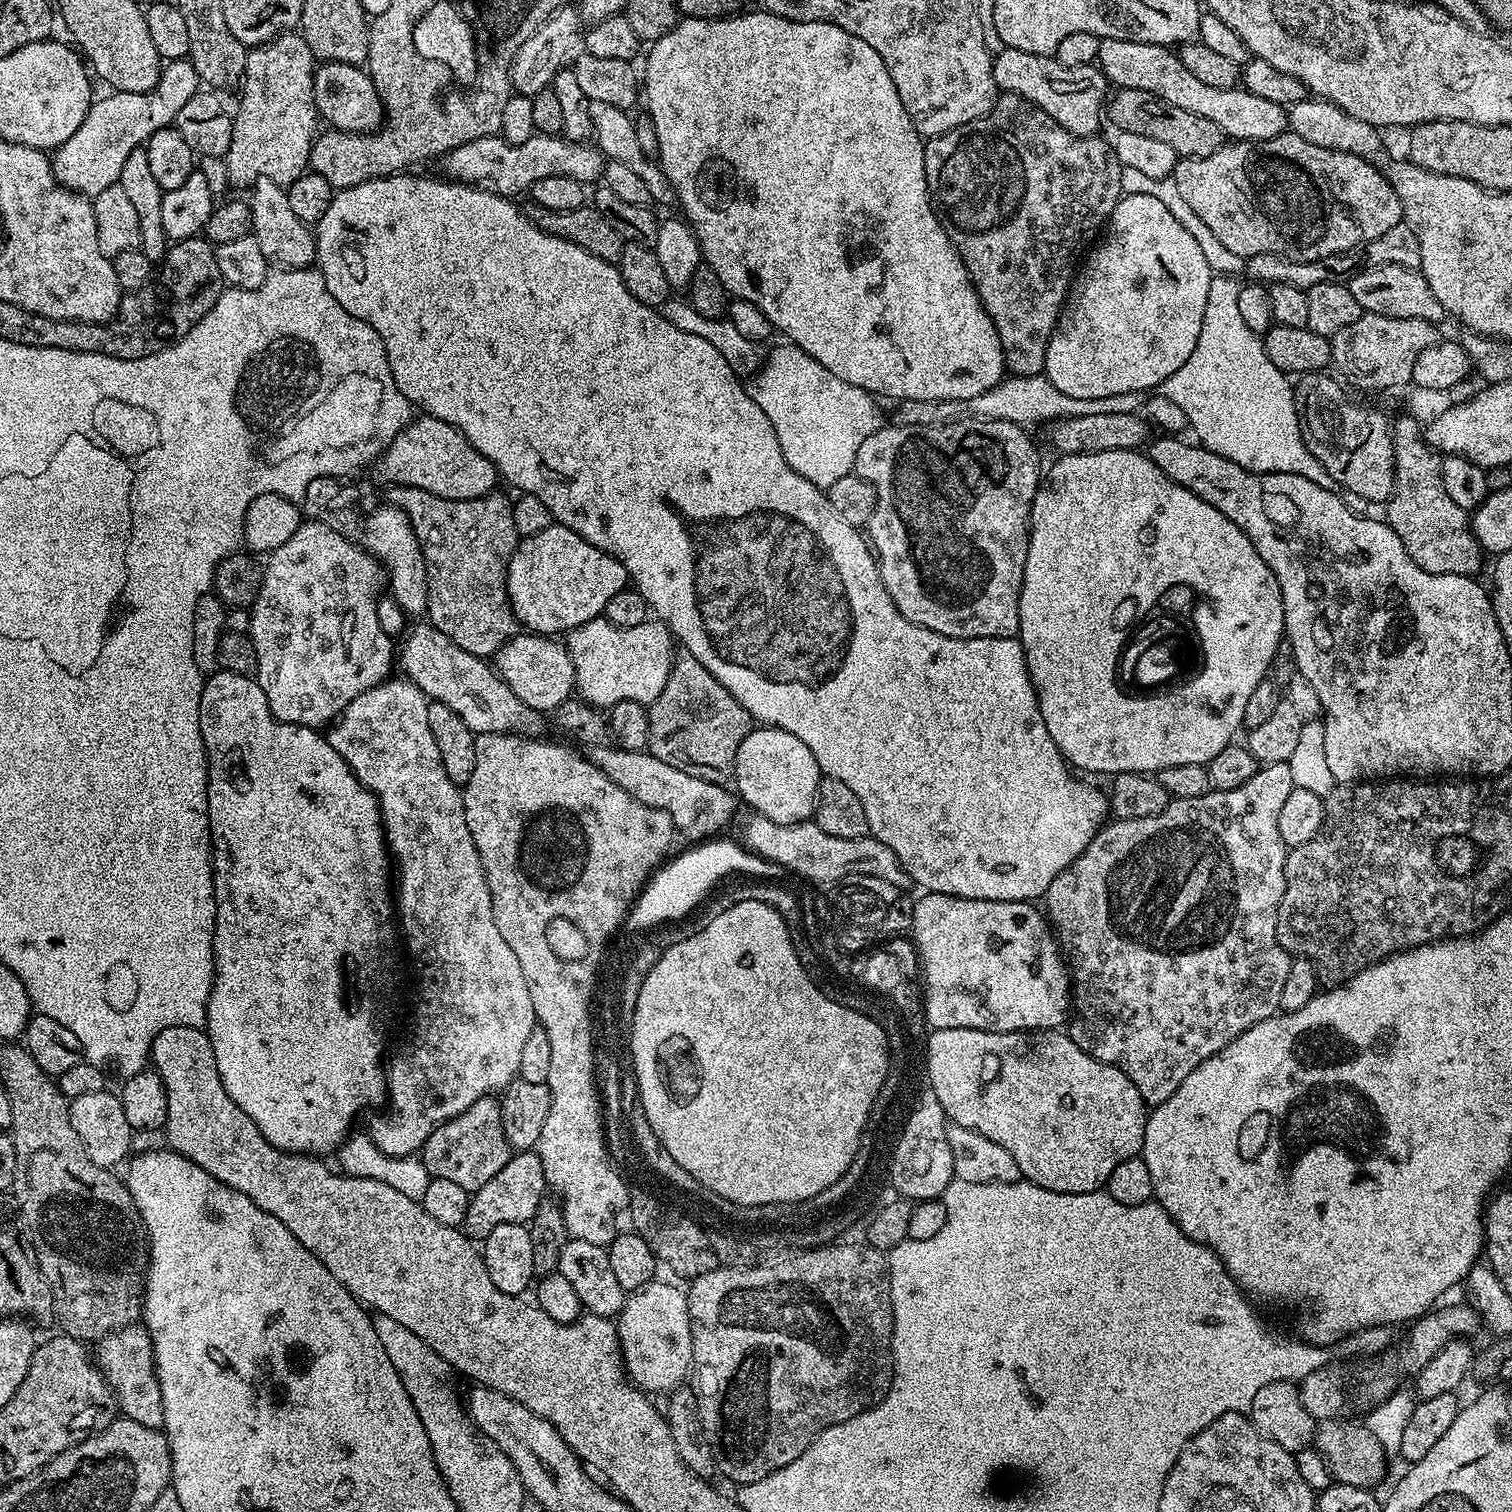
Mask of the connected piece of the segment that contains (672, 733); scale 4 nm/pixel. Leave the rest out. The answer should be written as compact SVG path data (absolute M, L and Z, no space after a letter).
M680 650L675 653L670 678L662 694L648 708L650 742L647 752L662 758L670 766L694 774L694 778L727 785L734 777L734 762L738 746L754 727L751 714L694 658L694 654Z

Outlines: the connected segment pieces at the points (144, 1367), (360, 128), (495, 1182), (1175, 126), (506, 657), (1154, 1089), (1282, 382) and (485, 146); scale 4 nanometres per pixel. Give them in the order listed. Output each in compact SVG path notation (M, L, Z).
M143 1323L127 1324L116 1332L106 1334L94 1344L94 1363L106 1378L106 1382L116 1394L118 1408L127 1419L142 1422L142 1426L164 1427L164 1407L162 1390L156 1377L156 1359L152 1349L152 1339Z
M342 62L321 63L315 69L312 77L314 82L314 102L319 119L324 120L325 125L331 126L338 132L375 132L386 119L384 103L380 97L380 92L374 86L372 77L359 64L343 64Z
M539 1151L516 1152L508 1159L506 1166L502 1166L502 1170L498 1170L498 1174L486 1182L486 1186L471 1193L463 1222L467 1235L483 1238L490 1234L490 1230L503 1224L528 1224L534 1218L540 1203L546 1199L547 1188Z
M1116 88L1106 104L1106 116L1113 120L1117 129L1134 134L1143 134L1149 138L1161 140L1175 150L1177 157L1206 158L1223 148L1226 137L1222 129L1210 118L1201 118L1199 114L1190 114L1190 110L1181 110L1178 106L1150 94L1146 90Z
M517 634L512 640L507 640L494 657L495 671L500 677L534 710L545 714L555 713L562 702L573 699L576 692L576 675L574 662L570 658L567 647L559 644L559 639L539 634Z
M1288 763L1269 764L1234 790L1209 790L1194 798L1172 798L1162 814L1154 814L1150 818L1113 819L1101 827L1090 846L1086 846L1077 860L1062 870L1062 874L1058 874L1058 878L1054 878L1044 892L1042 904L1070 973L1071 1016L1066 1024L1067 1035L1083 1052L1098 1058L1098 1062L1106 1062L1122 1070L1122 1074L1126 1074L1126 1078L1138 1086L1138 1094L1142 1094L1144 1103L1149 1106L1166 1102L1166 1098L1170 1098L1170 1094L1174 1094L1174 1090L1186 1082L1196 1067L1234 1042L1234 1038L1250 1030L1250 1026L1277 1015L1282 985L1293 962L1293 957L1276 937L1276 915L1284 893L1284 859L1288 857L1282 834L1278 834L1278 813L1291 789Z
M1232 274L1213 275L1210 282L1210 294L1206 298L1206 314L1202 314L1202 334L1198 334L1198 346L1194 346L1194 354L1166 378L1158 392L1174 402L1188 419L1187 427L1197 436L1199 447L1210 450L1238 466L1251 472L1281 472L1282 474L1298 474L1302 478L1310 478L1310 482L1318 482L1331 492L1339 492L1340 497L1352 512L1367 515L1371 504L1366 498L1354 494L1354 490L1341 488L1330 470L1310 454L1306 442L1300 433L1300 416L1296 412L1296 397L1293 381L1270 358L1264 349L1264 341L1246 321L1238 310L1238 294L1241 281Z
M497 134L466 142L466 146L450 150L442 158L442 164L445 172L443 175L449 181L474 184L498 192L501 196L516 198L519 192L527 193L534 186L534 182L542 182L542 178L565 176L574 178L585 186L595 185L603 177L606 157L595 143L565 140L563 135L537 134L525 144L512 144L503 135Z

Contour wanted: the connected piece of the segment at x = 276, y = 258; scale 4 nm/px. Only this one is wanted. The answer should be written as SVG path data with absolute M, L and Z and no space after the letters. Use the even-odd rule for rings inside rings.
M260 178L251 185L250 193L247 197L248 205L252 211L252 231L251 236L256 239L258 246L262 249L262 254L266 254L269 265L279 266L281 269L307 268L316 264L316 238L313 229L294 214L290 206L290 198L287 191L281 185L270 182L270 178Z

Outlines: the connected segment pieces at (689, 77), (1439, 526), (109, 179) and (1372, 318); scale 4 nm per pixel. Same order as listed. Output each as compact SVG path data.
M767 10L760 12L744 12L733 14L727 18L719 20L690 20L681 19L680 23L670 30L662 38L658 38L651 45L648 52L648 65L642 68L642 96L648 99L646 114L654 122L654 131L658 133L658 150L660 151L659 166L666 174L672 189L676 192L676 199L679 207L684 207L683 215L687 223L691 224L693 234L700 243L700 254L703 263L718 274L722 286L726 286L729 297L746 302L754 302L766 318L770 318L773 329L785 332L787 339L796 347L801 348L810 358L822 362L830 374L842 378L842 382L850 382L850 386L858 386L862 390L872 393L877 398L899 402L901 400L969 400L978 398L978 394L986 394L990 386L994 386L1000 380L1005 379L1006 369L1004 366L1004 351L1002 342L998 338L998 330L994 330L994 322L986 314L982 302L978 298L976 288L972 280L968 277L966 266L958 254L958 250L950 242L946 230L936 220L936 212L932 208L932 197L928 195L928 183L926 182L926 162L924 161L925 141L922 139L920 131L910 122L910 114L906 114L906 106L902 106L902 98L898 98L898 90L894 90L894 78L890 78L890 70L886 70L886 62L878 58L878 54L871 46L866 46L862 38L854 38L854 34L846 34L833 24L826 22L798 22L797 20L787 20L781 16Z
M1400 416L1391 425L1392 445L1396 461L1394 462L1394 486L1392 496L1386 501L1388 516L1386 522L1402 538L1402 546L1406 546L1406 554L1422 566L1430 574L1458 574L1459 576L1477 575L1476 571L1484 564L1486 553L1481 548L1478 538L1472 532L1472 522L1469 513L1462 507L1457 506L1446 494L1442 486L1442 459L1441 453L1431 448L1424 439L1422 424L1419 424L1412 416Z
M185 58L167 61L161 67L160 81L149 92L112 90L107 93L109 96L104 96L101 100L100 97L93 99L86 118L82 118L82 126L78 126L78 130L74 130L74 134L70 134L70 138L66 138L64 145L55 149L54 155L51 157L52 173L56 176L56 180L64 188L69 188L72 192L82 196L94 198L98 194L102 194L102 190L106 190L119 181L122 166L126 166L126 158L130 158L130 154L135 148L147 145L148 139L155 132L169 127L175 121L178 110L182 110L182 106L186 106L186 102L190 102L192 95L201 91L201 88L200 75L194 70L191 60Z
M1365 312L1358 318L1358 322L1353 322L1351 326L1338 330L1338 334L1334 334L1330 338L1332 364L1341 372L1339 375L1345 381L1348 379L1354 387L1362 388L1366 392L1384 392L1387 388L1409 387L1412 384L1414 362L1417 361L1418 354L1422 354L1422 350L1426 350L1426 346L1434 346L1437 340L1441 339L1440 330L1437 325L1426 322L1422 318L1390 318L1382 314Z

